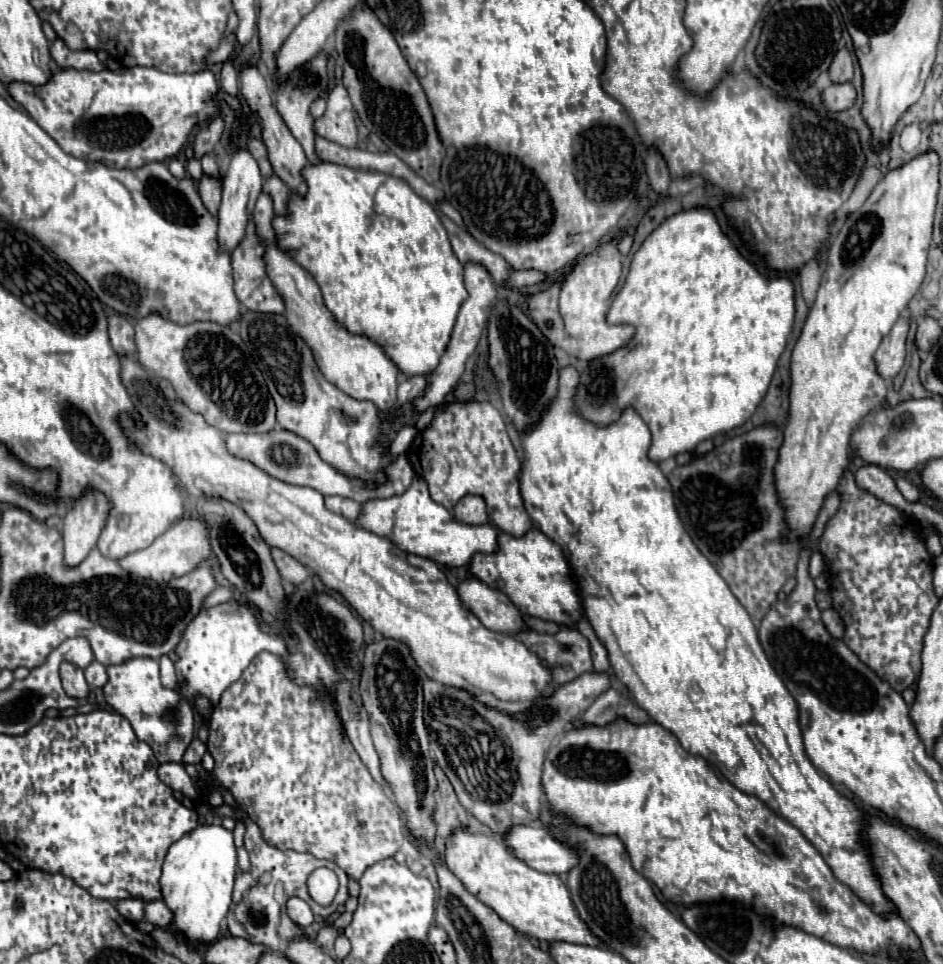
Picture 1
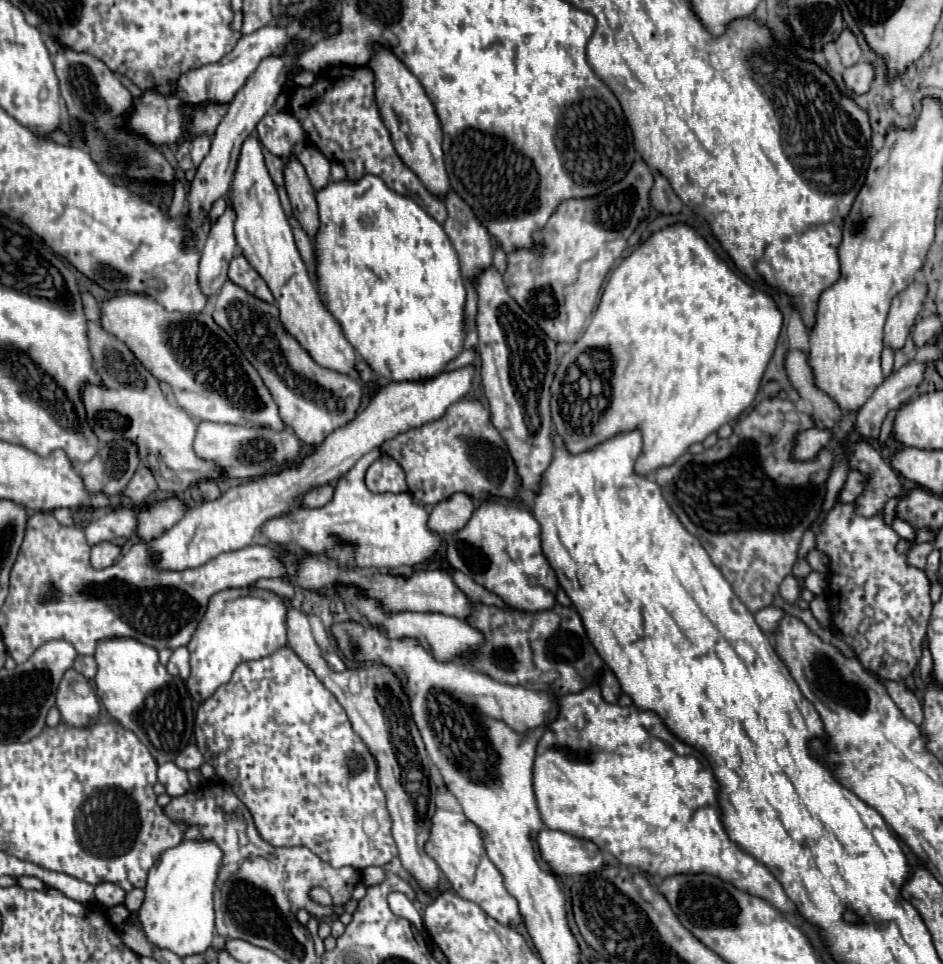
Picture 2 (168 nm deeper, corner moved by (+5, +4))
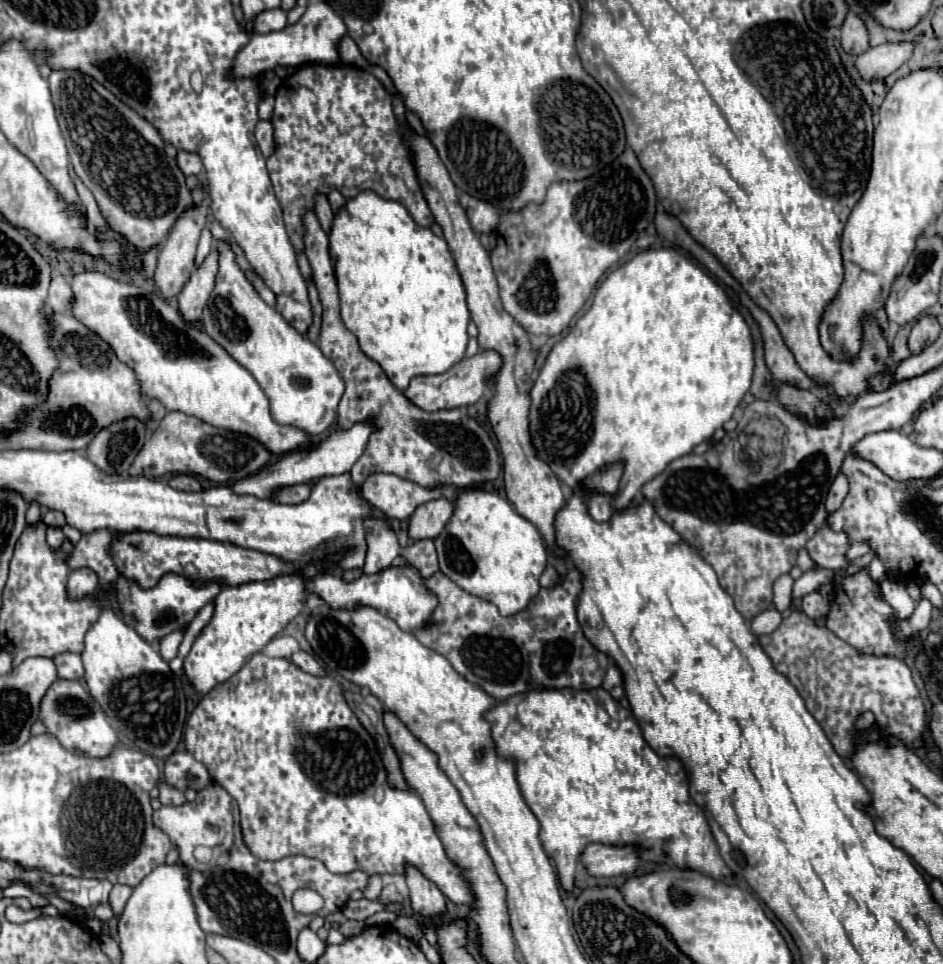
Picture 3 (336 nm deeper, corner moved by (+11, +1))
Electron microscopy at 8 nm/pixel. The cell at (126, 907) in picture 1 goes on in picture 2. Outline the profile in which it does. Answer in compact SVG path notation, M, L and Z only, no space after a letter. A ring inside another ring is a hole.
M98 884L96 886L96 900L106 908L124 904L124 898L126 898L126 892L116 884Z

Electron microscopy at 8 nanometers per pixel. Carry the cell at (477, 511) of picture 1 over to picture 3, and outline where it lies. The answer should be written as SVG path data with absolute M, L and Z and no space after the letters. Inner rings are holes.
M444 497L422 503L410 515L410 523L408 523L410 539L434 539L434 537L438 537L442 533L442 527L448 523L452 511L454 511L452 501L448 501Z

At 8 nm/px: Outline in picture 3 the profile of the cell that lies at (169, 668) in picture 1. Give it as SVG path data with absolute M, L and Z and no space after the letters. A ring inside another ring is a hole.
M178 629L178 631L172 631L170 635L166 635L162 641L160 641L160 655L166 659L166 661L170 661L170 659L174 659L176 657L176 653L178 653L178 647L180 647L180 643L182 643L182 637L184 637L184 631L186 629Z

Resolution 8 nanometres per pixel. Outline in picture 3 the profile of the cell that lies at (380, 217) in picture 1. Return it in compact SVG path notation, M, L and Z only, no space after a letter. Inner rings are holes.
M374 191L356 195L334 217L330 257L336 269L344 325L356 335L362 351L380 363L396 387L406 389L416 375L444 373L464 357L468 347L470 311L466 307L466 289L454 257L448 243L430 229L418 227L402 203L382 199Z

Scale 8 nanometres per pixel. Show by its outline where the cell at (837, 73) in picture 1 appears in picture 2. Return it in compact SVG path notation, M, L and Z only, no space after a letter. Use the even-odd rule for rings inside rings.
M844 28L842 34L836 38L836 50L838 50L840 60L842 60L842 64L846 68L850 68L850 66L860 62L860 56L862 56L860 46L856 42L856 36L848 28Z

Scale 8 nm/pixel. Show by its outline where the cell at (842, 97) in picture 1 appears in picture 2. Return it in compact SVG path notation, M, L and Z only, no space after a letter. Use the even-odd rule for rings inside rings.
M858 62L852 68L846 68L842 72L842 78L844 78L846 88L852 90L858 96L858 94L868 92L868 88L872 84L872 78L874 78L874 68L866 62Z

